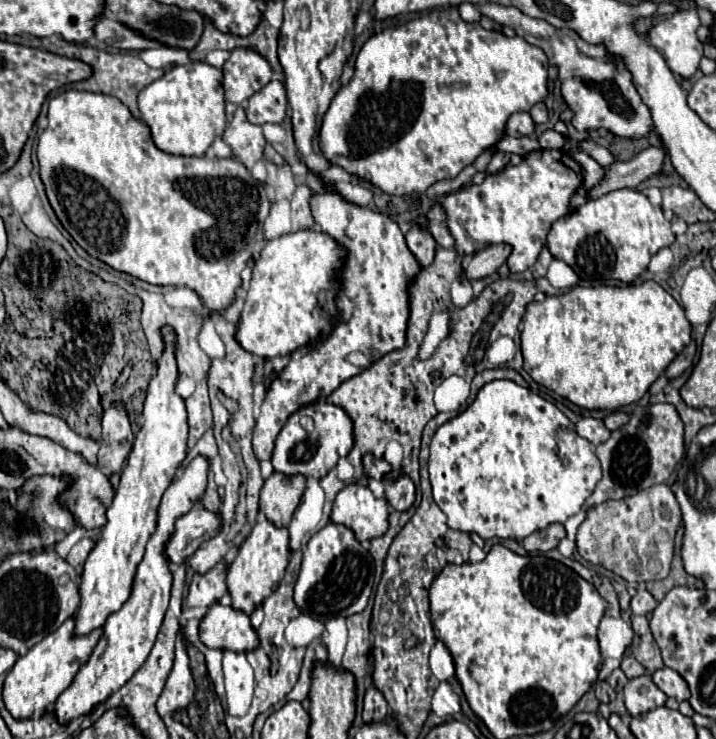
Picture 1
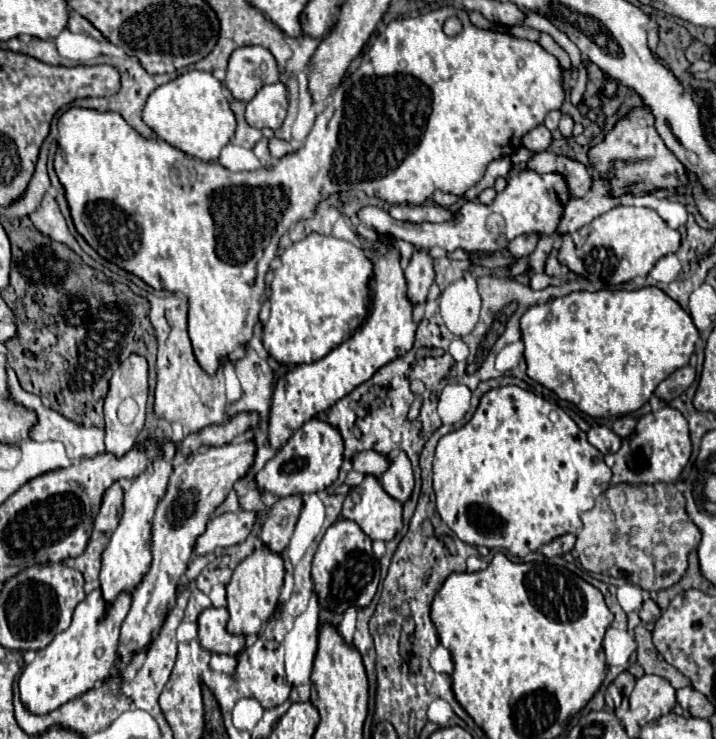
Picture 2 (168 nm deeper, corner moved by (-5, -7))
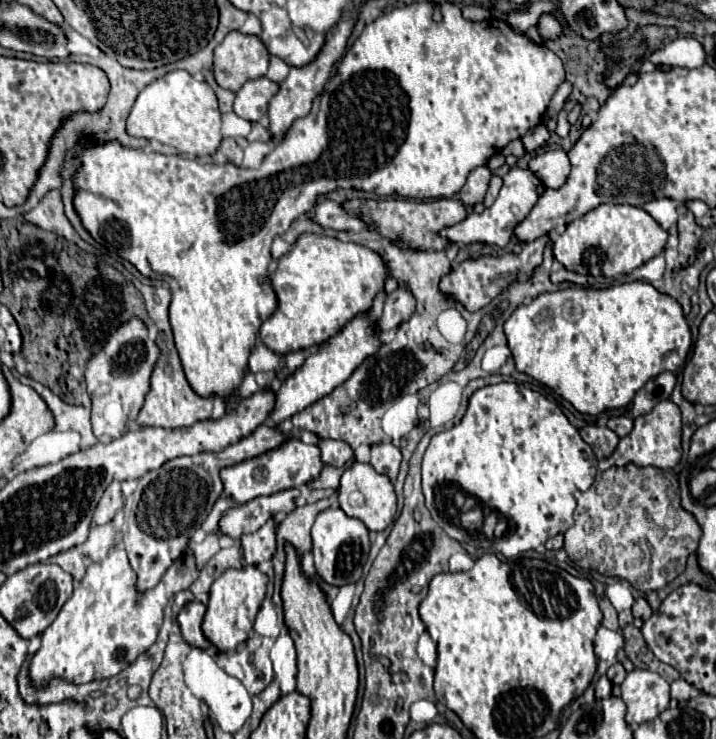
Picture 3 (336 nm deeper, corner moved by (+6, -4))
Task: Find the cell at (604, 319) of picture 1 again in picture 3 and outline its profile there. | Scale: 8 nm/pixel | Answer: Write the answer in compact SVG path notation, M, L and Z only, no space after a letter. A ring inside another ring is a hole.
M643 281L613 285L607 289L571 287L553 293L537 295L529 305L521 305L505 323L507 345L513 353L515 367L531 375L557 395L565 397L577 411L599 415L609 409L627 407L635 393L657 373L677 371L691 349L691 331L681 305L659 293Z

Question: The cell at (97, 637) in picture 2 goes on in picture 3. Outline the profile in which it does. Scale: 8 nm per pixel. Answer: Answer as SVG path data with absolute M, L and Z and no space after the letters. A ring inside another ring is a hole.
M111 549L103 561L97 561L87 569L81 585L63 605L57 619L43 631L41 649L31 659L33 685L41 687L49 677L89 683L93 679L103 681L117 675L155 643L167 601L175 593L189 589L197 577L195 557L191 549L185 549L153 589L139 591L137 575L129 565L125 549Z

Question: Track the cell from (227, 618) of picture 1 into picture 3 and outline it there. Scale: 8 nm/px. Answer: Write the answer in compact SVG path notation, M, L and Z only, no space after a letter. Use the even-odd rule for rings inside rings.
M189 601L177 615L177 623L181 627L183 639L199 649L207 649L211 643L205 639L201 631L201 621L205 617L205 605L199 601Z

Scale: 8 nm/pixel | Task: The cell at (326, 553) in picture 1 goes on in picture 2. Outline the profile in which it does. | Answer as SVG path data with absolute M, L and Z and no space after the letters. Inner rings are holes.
M338 520L322 536L312 560L312 584L320 608L344 614L348 608L366 608L378 588L378 562L372 552L372 540L356 522Z

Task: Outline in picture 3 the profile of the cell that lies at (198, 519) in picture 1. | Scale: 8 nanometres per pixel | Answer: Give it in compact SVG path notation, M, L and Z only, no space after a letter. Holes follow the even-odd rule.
M285 489L267 497L257 497L245 505L237 505L229 509L221 519L221 533L233 539L241 539L241 535L245 533L255 533L275 513L295 511L297 497L299 497L299 489Z

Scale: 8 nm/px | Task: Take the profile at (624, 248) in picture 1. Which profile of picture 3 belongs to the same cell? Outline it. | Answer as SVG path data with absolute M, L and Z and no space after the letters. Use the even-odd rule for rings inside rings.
M599 205L567 225L567 229L559 235L559 239L553 245L553 255L565 269L575 271L579 275L599 277L601 273L605 277L615 277L619 273L631 273L635 267L659 255L665 249L665 243L667 243L667 231L647 211L631 205Z

